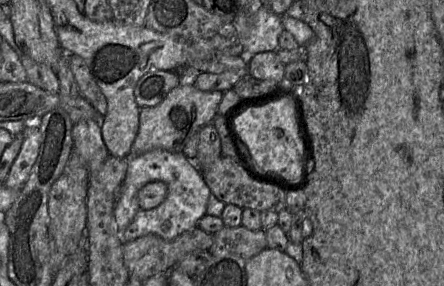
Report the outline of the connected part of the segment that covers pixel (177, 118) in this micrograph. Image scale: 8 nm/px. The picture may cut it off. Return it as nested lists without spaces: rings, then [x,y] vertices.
[[[185,79],[172,89],[158,105],[141,108],[139,129],[132,145],[131,155],[155,149],[182,152],[187,141],[202,127],[213,121],[223,93],[221,91],[202,91],[194,86],[191,79]]]

